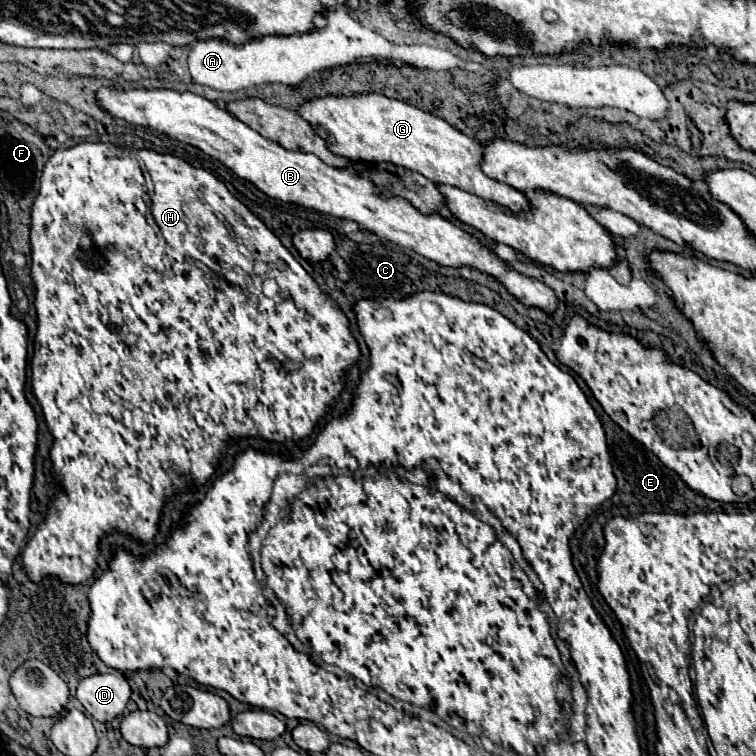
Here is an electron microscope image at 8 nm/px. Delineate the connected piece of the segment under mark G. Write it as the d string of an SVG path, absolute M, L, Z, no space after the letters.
M350 94L350 96L322 96L304 102L298 114L310 122L320 138L328 144L328 150L336 156L366 160L366 162L392 162L408 170L420 172L432 182L456 186L472 192L484 200L500 206L520 210L526 208L526 196L498 180L488 178L480 170L482 146L468 140L462 132L452 128L446 120L424 112L408 102L392 100L384 94Z

